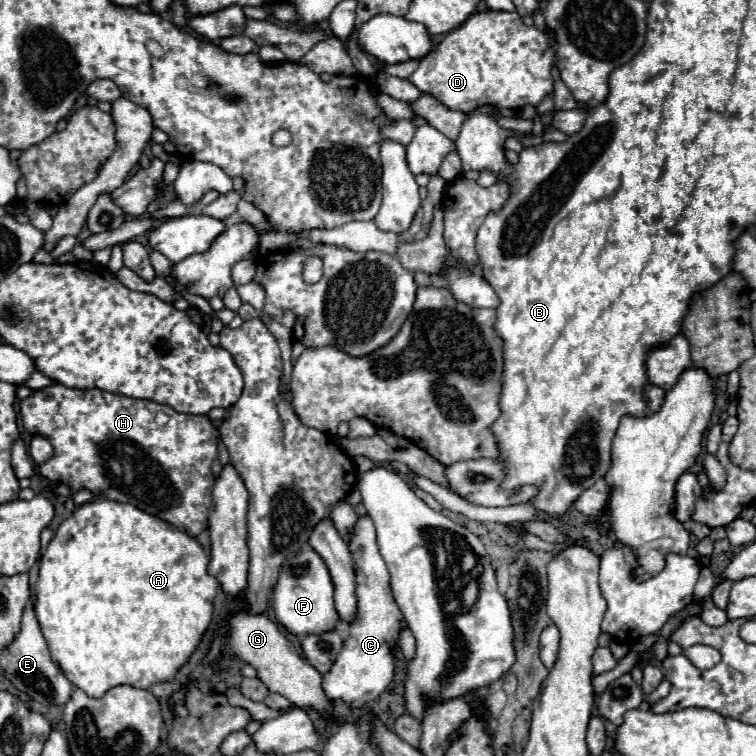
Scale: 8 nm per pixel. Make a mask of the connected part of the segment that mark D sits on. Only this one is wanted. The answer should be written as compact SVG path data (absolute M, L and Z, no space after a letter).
M484 10L484 12L474 12L462 26L458 26L456 30L448 32L444 36L444 40L430 52L426 54L422 60L420 60L420 66L418 70L410 76L410 82L414 82L418 86L420 92L428 92L432 96L436 96L444 106L448 106L450 110L460 110L460 112L470 112L472 108L476 108L478 104L494 104L496 108L510 108L510 110L518 110L526 104L532 104L532 106L538 106L542 102L542 98L546 94L552 94L552 76L550 76L550 66L554 62L554 50L548 46L548 38L544 32L540 32L536 26L526 26L522 22L522 18L516 14L516 12L504 12L504 10Z

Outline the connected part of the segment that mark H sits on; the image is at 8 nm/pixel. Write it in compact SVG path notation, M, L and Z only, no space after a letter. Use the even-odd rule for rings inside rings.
M52 384L24 398L20 402L20 416L26 432L44 436L54 446L54 456L40 466L40 474L44 478L66 484L74 492L88 490L94 496L134 504L136 508L166 520L174 528L184 530L192 538L208 528L208 508L212 504L214 484L212 460L218 454L218 432L208 416L180 414L170 406L152 400L138 400L104 392L100 388L74 390L62 384ZM158 412L168 416L166 424L156 422Z

